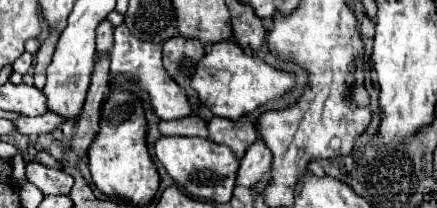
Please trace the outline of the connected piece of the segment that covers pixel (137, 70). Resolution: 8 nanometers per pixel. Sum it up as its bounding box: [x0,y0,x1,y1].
[110,24,190,120]

